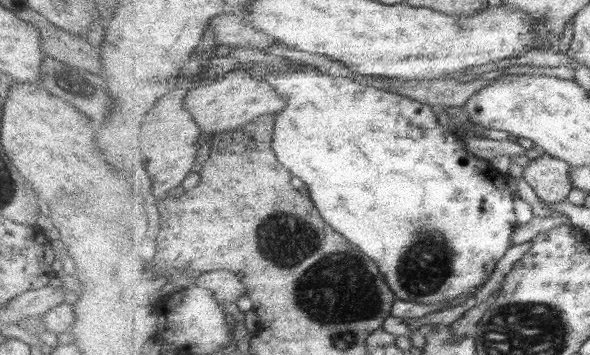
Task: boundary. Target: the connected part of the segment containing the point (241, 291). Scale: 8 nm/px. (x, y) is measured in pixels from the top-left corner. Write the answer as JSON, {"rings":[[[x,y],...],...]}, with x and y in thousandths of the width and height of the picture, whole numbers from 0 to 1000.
{"rings":[[[388,755],[341,769],[331,800],[359,817],[364,825],[364,845],[375,862],[383,859],[383,854],[398,854],[408,834],[419,831],[408,775]]]}

